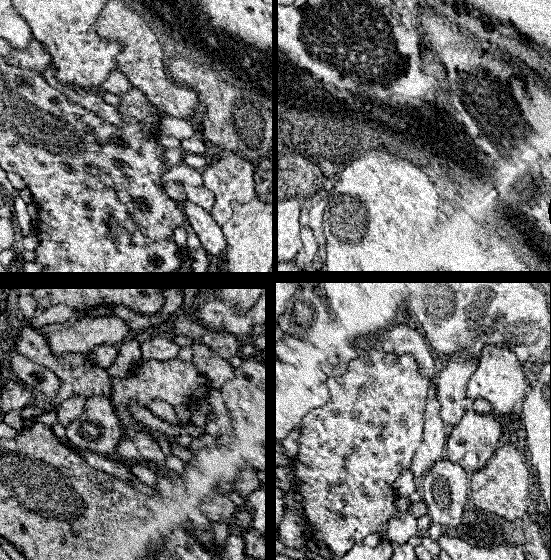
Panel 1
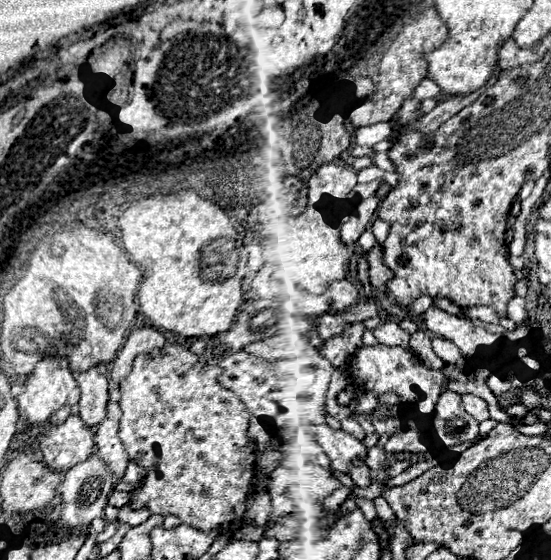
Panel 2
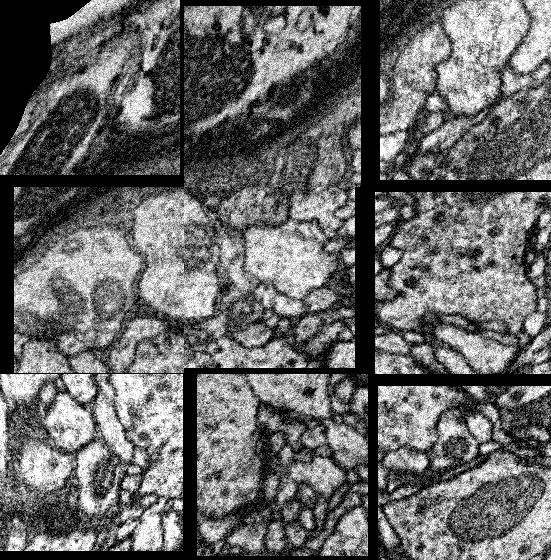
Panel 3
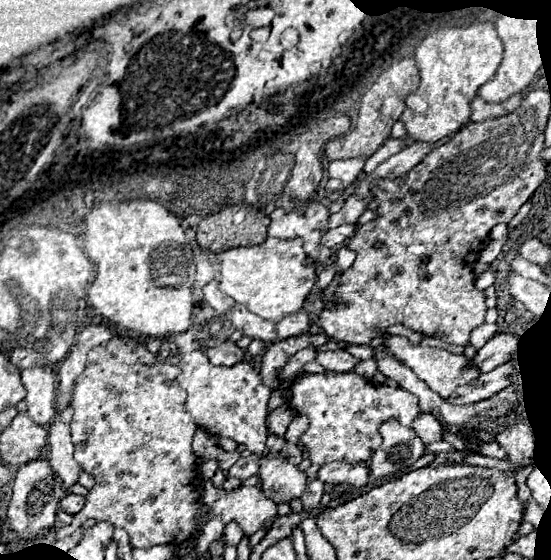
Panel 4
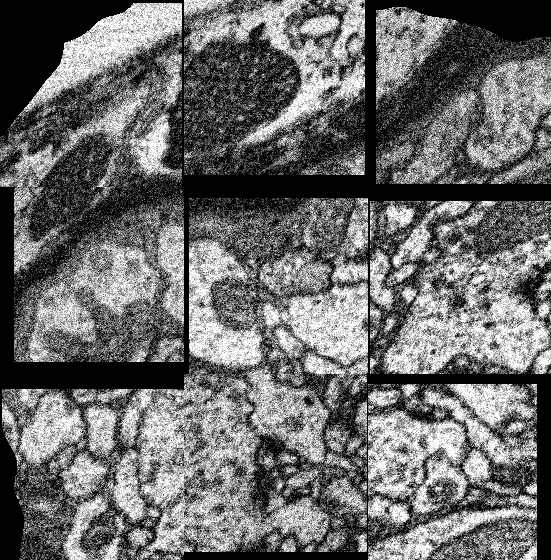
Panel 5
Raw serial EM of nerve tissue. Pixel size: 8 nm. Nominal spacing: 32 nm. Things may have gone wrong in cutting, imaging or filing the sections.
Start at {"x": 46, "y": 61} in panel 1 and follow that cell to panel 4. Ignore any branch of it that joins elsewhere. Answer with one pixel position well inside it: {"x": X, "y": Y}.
{"x": 482, "y": 110}

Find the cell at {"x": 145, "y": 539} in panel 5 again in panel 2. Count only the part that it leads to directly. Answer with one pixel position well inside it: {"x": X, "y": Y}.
{"x": 119, "y": 500}

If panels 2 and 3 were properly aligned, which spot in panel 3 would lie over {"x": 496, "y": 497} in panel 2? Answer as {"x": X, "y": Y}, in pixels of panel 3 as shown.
{"x": 488, "y": 526}

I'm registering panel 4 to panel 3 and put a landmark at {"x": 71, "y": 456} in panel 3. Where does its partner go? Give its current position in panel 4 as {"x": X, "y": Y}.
{"x": 12, "y": 469}

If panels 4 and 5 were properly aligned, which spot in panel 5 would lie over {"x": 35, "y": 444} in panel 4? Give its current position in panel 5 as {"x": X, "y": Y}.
{"x": 96, "y": 477}

